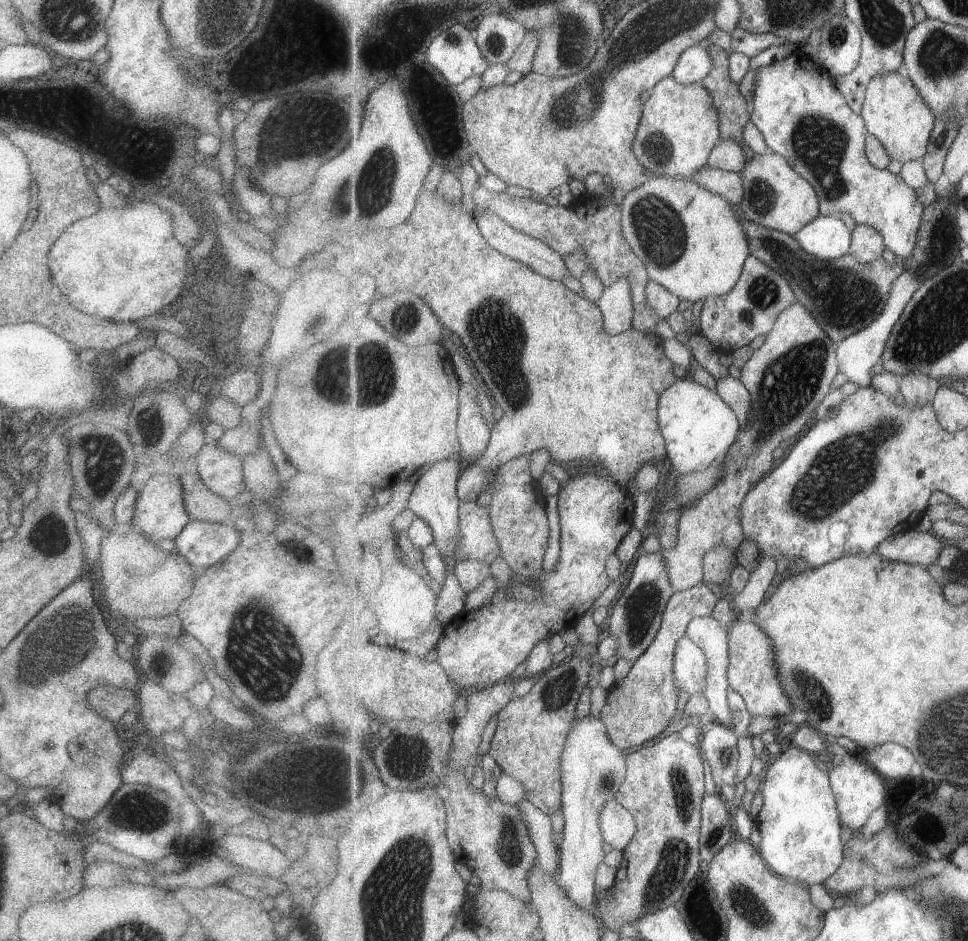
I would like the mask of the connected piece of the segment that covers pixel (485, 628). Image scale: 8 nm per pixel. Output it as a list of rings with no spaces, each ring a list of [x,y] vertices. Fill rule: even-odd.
[[[596,470],[587,476],[571,478],[562,485],[558,500],[560,512],[560,553],[553,572],[545,572],[542,580],[532,582],[534,589],[543,595],[539,600],[506,599],[497,604],[486,605],[473,611],[464,610],[443,626],[442,634],[435,649],[438,651],[436,662],[447,672],[448,678],[458,688],[487,688],[507,680],[511,672],[529,659],[534,649],[552,635],[563,630],[576,629],[581,618],[592,608],[592,605],[611,585],[609,574],[605,570],[607,556],[614,554],[623,536],[629,532],[633,524],[634,500],[630,490],[619,487],[615,480],[606,473]]]

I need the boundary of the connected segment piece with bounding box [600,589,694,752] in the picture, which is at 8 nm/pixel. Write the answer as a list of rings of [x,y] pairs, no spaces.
[[[693,590],[673,592],[664,612],[662,628],[651,647],[635,662],[623,681],[615,683],[600,718],[607,726],[609,739],[621,751],[641,748],[647,740],[659,736],[676,719],[678,689],[673,675],[677,644],[686,636],[687,624],[693,617]]]

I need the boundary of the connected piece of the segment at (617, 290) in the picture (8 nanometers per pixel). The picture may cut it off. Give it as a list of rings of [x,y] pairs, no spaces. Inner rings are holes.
[[[625,275],[604,288],[604,294],[597,304],[604,312],[605,329],[611,335],[626,332],[634,326],[634,288]]]

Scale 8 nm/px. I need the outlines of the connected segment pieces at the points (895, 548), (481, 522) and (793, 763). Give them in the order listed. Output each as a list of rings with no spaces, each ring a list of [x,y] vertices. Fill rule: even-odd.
[[[917,530],[900,531],[882,540],[874,551],[892,562],[929,566],[937,560],[944,544],[931,534]]]
[[[475,501],[460,505],[460,560],[474,559],[487,565],[501,557],[500,545],[493,533],[489,506],[477,506]]]
[[[790,745],[768,768],[761,792],[764,804],[757,816],[761,834],[758,848],[764,860],[771,866],[773,872],[792,881],[807,886],[825,883],[838,872],[845,857],[843,838],[841,838],[842,821],[836,793],[830,782],[830,774],[817,768],[809,752]]]

